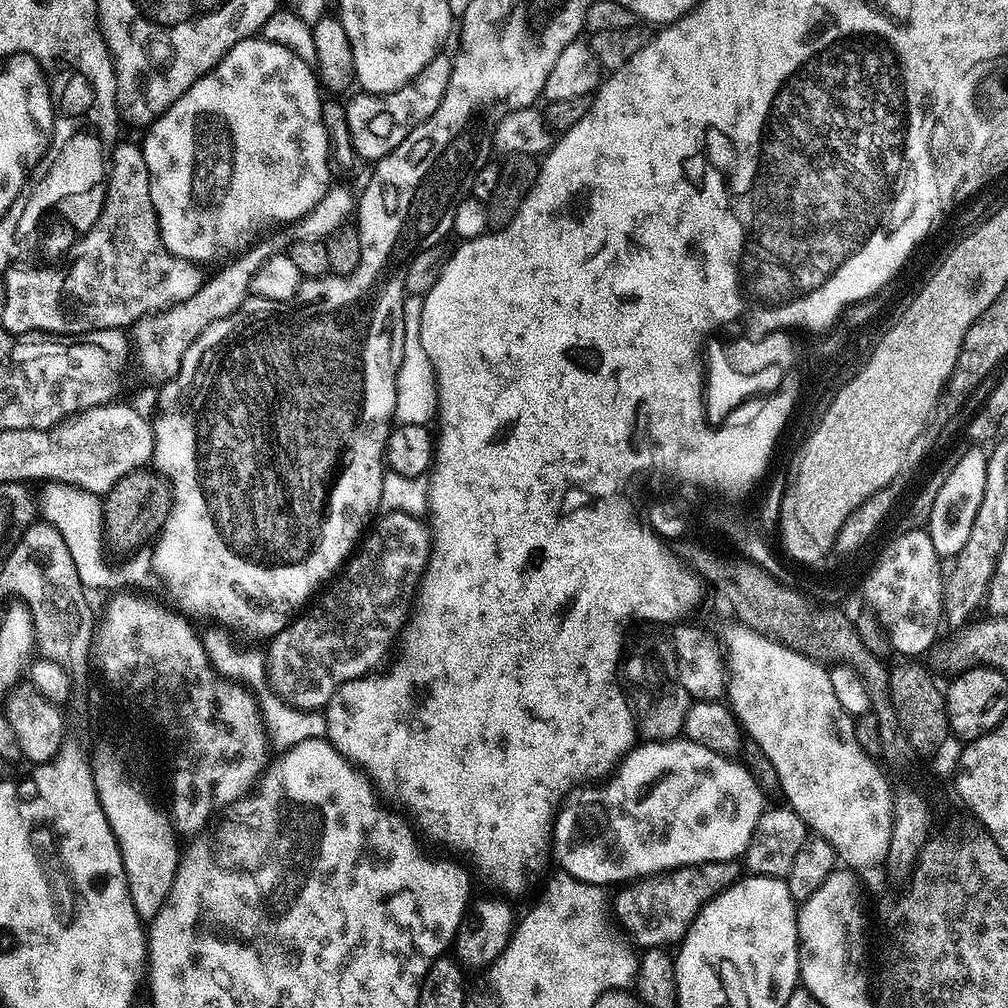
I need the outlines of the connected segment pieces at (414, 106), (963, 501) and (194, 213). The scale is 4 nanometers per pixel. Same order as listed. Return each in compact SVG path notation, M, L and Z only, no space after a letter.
M437 54L425 68L418 73L406 86L396 92L381 92L379 94L359 94L346 104L346 122L350 126L350 138L354 142L354 150L362 159L369 162L381 160L390 154L403 140L438 106L442 106L446 86L450 86L452 73L451 55Z
M971 445L970 449L964 450L956 464L946 478L940 492L936 494L936 500L932 506L929 520L926 525L926 531L930 534L932 543L934 544L936 555L941 558L954 558L961 552L970 536L971 527L974 524L974 517L978 514L979 503L982 502L983 491L986 488L986 466L988 465L987 451L979 445Z
M249 38L247 40L240 40L235 46L225 54L224 57L216 63L216 67L210 69L202 78L198 78L198 82L194 82L194 86L190 86L190 90L186 90L186 94L182 94L182 98L178 98L178 102L174 102L164 115L158 117L156 121L147 129L148 132L142 139L142 147L144 149L144 157L146 158L146 170L150 174L150 198L154 202L154 210L156 211L156 221L160 223L160 237L166 246L168 252L173 252L176 256L180 256L184 260L191 260L193 262L205 262L212 255L215 254L219 248L224 248L227 244L232 244L239 238L243 232L248 232L252 228L252 224L260 224L263 220L290 220L286 222L298 222L311 213L313 208L318 206L318 202L328 193L330 185L334 180L334 172L330 167L330 153L328 150L328 135L324 129L322 122L322 110L320 109L322 103L322 89L318 83L318 77L314 71L313 65L307 64L302 58L298 58L298 54L294 54L286 46L282 46L278 42L270 42L263 38Z

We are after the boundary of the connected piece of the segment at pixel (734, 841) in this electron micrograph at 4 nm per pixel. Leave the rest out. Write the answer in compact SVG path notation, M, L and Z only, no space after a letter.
M677 738L674 740L665 740L663 742L640 742L633 747L632 751L628 753L627 756L621 759L618 767L601 783L599 786L581 786L568 793L566 797L566 808L568 804L568 817L565 818L564 824L557 823L554 828L554 856L560 859L559 867L563 871L568 872L574 878L578 878L584 882L590 882L591 884L598 884L601 886L609 886L608 884L616 884L615 886L623 885L625 882L631 882L633 880L638 880L641 878L651 878L661 872L670 872L673 868L685 868L691 864L705 864L706 862L718 862L719 860L736 860L737 858L743 857L745 849L748 848L749 838L751 838L754 830L754 826L760 815L764 812L766 807L766 796L765 793L760 791L760 787L757 786L754 778L748 772L748 769L743 763L736 762L736 764L731 764L733 762L727 755L722 755L716 753L712 749L708 749L706 746L696 743L695 740L689 740L687 738Z

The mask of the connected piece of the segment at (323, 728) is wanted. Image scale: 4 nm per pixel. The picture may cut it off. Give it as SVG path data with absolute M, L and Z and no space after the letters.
M219 631L216 632L203 637L204 648L208 652L209 662L219 675L247 686L252 695L256 697L260 706L260 716L264 719L264 726L268 733L268 742L273 749L293 748L298 746L298 742L323 740L327 737L328 727L326 726L323 711L304 712L300 708L292 708L289 704L282 702L268 689L268 676L264 673L264 656L256 652L238 652L235 646L232 645L231 637Z

